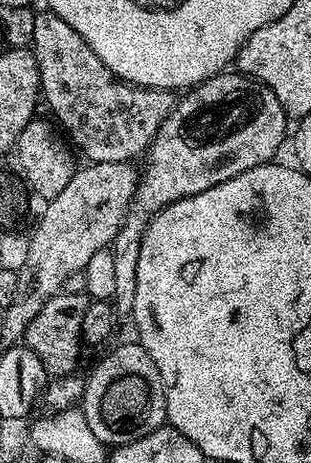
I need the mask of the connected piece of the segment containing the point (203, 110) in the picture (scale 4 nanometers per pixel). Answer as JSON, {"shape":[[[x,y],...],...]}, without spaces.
{"shape":[[[238,72],[214,74],[200,86],[191,87],[176,101],[175,107],[171,109],[169,116],[161,124],[157,136],[147,148],[145,155],[147,174],[145,170],[139,187],[135,189],[131,207],[128,208],[121,228],[109,247],[116,270],[115,286],[113,287],[116,319],[130,319],[135,313],[137,256],[141,252],[141,240],[151,219],[177,200],[205,192],[225,180],[233,180],[233,176],[237,176],[249,168],[268,165],[274,159],[271,157],[282,148],[283,137],[286,134],[288,137],[289,126],[287,130],[287,125],[289,125],[289,119],[285,108],[281,108],[281,100],[277,100],[277,96],[273,96],[270,88],[255,81],[254,78],[248,78],[246,74]]]}

